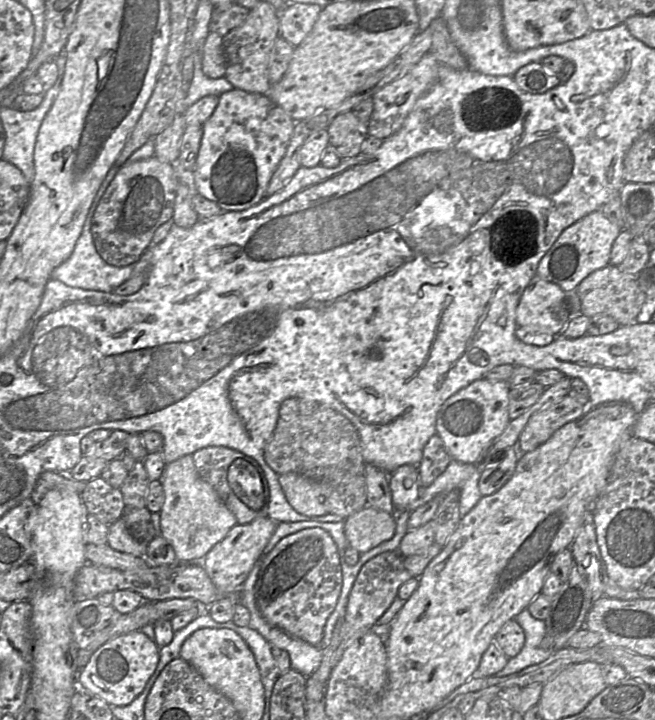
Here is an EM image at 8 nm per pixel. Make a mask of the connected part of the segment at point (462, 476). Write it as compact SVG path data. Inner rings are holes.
M452 459L446 470L430 486L420 488L419 497L411 505L411 511L437 495L446 495L453 490L459 490L459 512L462 518L482 497L479 490L481 470L478 463L463 463Z

